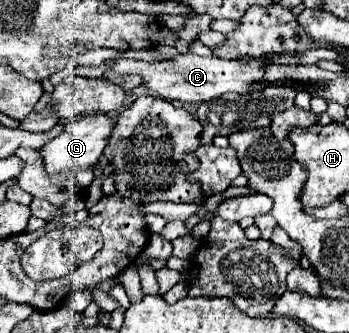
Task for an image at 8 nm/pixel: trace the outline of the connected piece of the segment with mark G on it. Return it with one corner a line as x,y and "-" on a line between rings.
104,113
84,115
76,121
66,123
64,131
40,149
46,173
54,175
54,173
62,173
62,171
78,171
78,169
94,167
98,163
106,143
108,143
108,137
110,137
112,129
114,129
114,121

